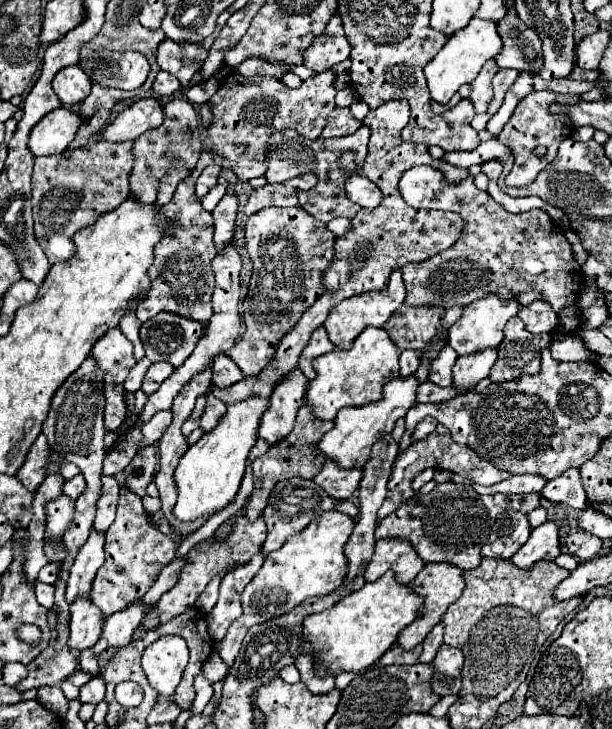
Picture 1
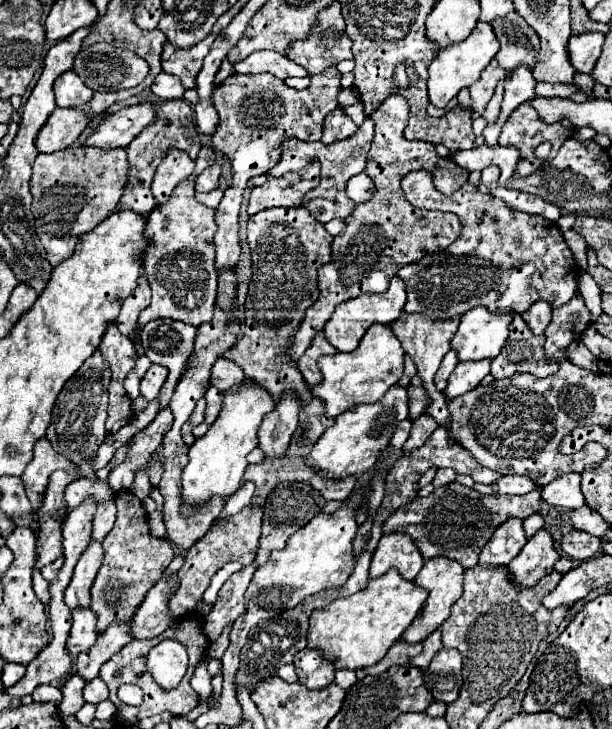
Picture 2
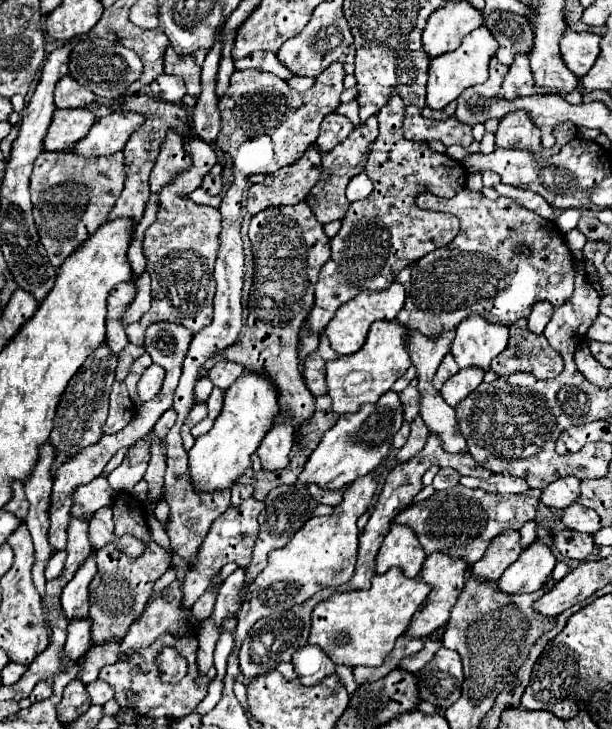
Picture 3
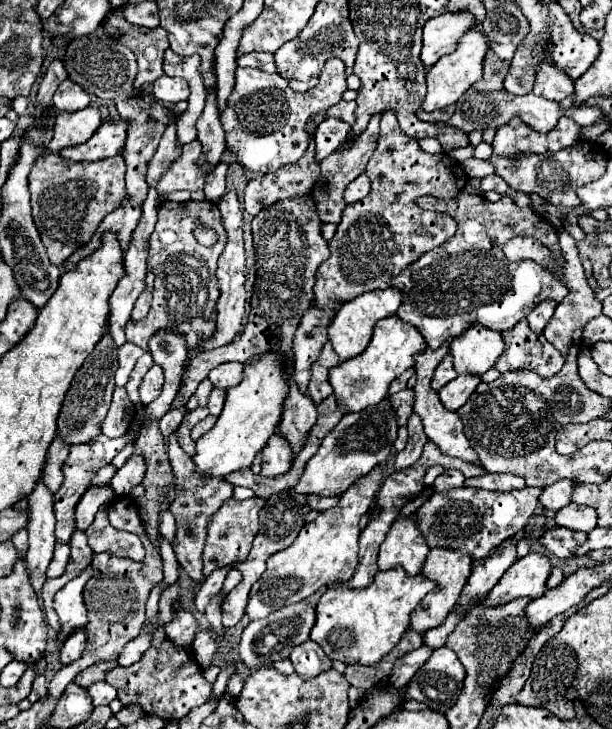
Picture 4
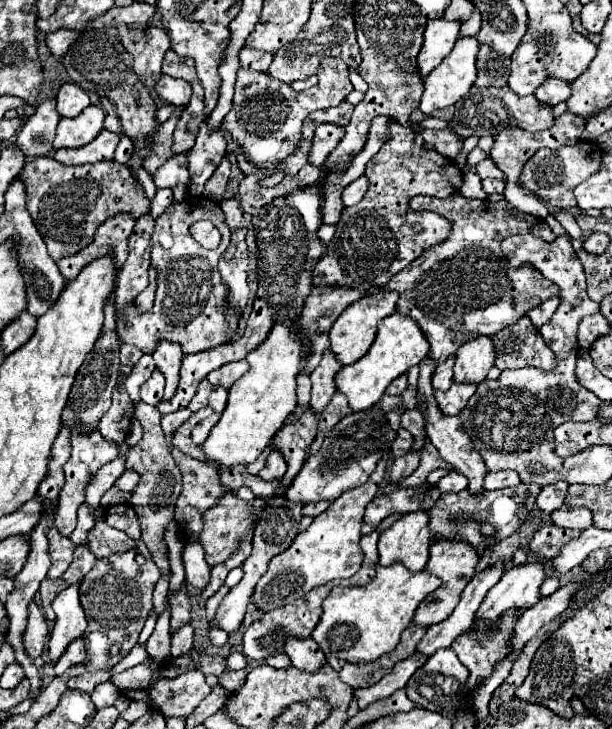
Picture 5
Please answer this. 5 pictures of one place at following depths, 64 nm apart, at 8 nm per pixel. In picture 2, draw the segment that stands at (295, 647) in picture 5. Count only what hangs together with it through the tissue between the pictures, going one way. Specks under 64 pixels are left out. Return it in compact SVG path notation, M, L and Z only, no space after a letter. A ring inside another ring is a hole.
M300 650L294 656L294 666L300 684L304 684L310 690L320 690L334 682L334 666L322 658L320 650Z

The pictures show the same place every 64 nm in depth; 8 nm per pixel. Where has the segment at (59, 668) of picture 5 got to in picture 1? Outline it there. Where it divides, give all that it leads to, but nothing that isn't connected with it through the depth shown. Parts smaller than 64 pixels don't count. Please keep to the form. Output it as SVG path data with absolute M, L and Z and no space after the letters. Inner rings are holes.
M78 596L70 604L70 638L68 646L74 650L92 648L100 638L104 624L104 614L92 604L90 598Z

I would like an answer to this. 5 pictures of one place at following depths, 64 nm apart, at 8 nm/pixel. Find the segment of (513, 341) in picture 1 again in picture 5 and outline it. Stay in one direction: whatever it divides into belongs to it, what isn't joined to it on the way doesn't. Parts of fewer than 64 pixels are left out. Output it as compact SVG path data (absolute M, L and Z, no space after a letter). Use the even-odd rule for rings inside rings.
M528 318L518 320L512 328L504 328L494 334L498 348L496 368L512 370L520 366L534 366L544 372L556 368L554 352L544 344L540 332Z

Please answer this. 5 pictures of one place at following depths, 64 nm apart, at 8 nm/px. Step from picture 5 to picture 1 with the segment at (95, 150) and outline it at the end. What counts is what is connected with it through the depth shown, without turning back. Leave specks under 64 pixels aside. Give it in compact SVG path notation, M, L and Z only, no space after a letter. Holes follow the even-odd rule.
M144 98L134 102L130 108L118 114L118 118L108 124L108 128L102 132L106 140L136 140L144 132L158 128L164 120L162 104L154 98Z

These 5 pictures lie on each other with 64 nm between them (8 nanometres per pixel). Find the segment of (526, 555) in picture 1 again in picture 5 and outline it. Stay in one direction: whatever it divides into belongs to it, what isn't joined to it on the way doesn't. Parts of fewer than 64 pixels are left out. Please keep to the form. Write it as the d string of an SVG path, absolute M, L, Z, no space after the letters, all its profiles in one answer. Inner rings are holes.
M540 560L512 566L504 572L500 584L496 584L496 588L490 588L476 616L484 618L488 624L496 624L496 620L508 608L526 610L534 606L536 600L540 600L540 586L544 580L546 566Z

